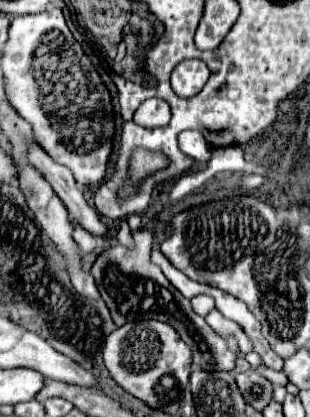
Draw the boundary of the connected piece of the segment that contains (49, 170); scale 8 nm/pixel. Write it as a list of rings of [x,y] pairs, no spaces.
[[[34,142],[28,144],[26,158],[38,172],[42,172],[44,180],[54,188],[56,196],[62,200],[62,204],[66,206],[66,210],[70,212],[74,222],[78,222],[84,230],[88,230],[94,236],[102,236],[102,238],[108,236],[108,228],[100,222],[98,212],[88,206],[88,202],[84,200],[84,194],[82,194],[82,186],[74,180],[72,172],[66,166],[54,162]]]

